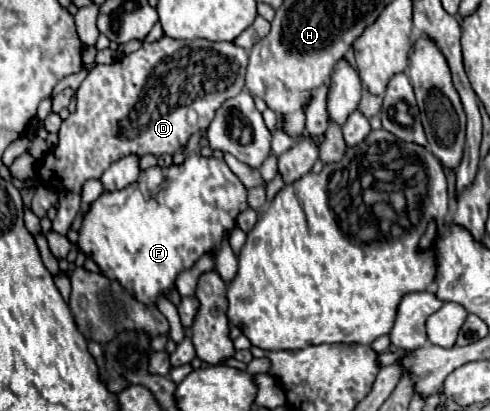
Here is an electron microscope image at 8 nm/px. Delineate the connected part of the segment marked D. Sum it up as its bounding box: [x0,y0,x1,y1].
[39,36,247,192]

